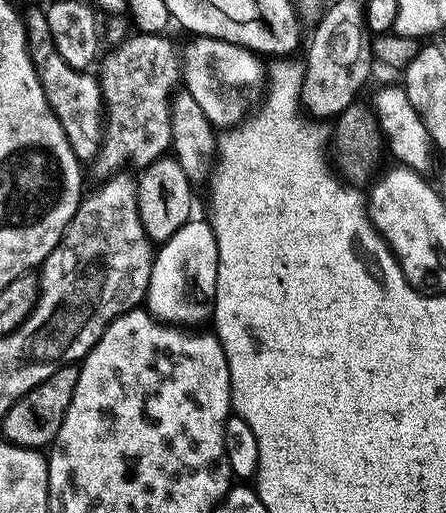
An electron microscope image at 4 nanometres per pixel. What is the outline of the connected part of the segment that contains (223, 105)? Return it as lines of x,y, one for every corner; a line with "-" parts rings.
194,37
193,42
189,42
183,46
183,86
188,94
195,96
195,104
199,104
199,108
203,108
203,113
207,115
207,120
211,120
211,124
215,128
237,128
246,121
245,113
249,110
253,98
260,99
263,94
263,87
267,82
266,67
261,67
262,59
253,51
231,44
227,40
219,40
218,38
202,38

